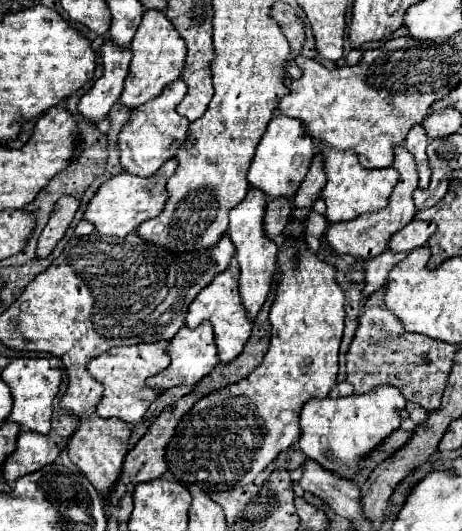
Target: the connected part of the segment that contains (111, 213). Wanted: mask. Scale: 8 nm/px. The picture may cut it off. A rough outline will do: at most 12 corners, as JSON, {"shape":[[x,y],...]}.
{"shape":[[176,159],[150,179],[118,173],[98,187],[84,219],[126,237],[166,203]]}

